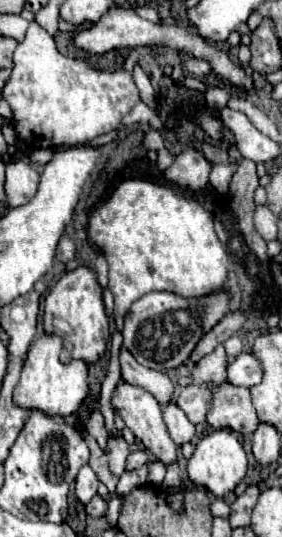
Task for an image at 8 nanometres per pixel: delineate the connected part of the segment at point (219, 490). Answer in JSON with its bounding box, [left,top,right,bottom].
[188,428,248,498]

